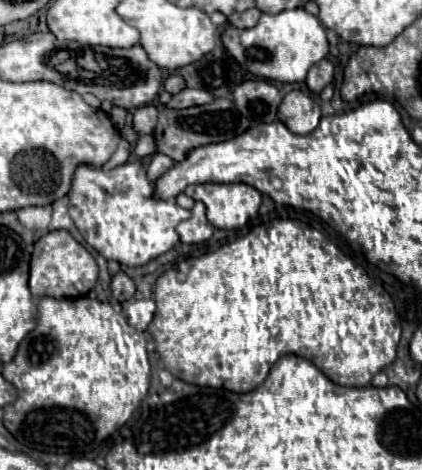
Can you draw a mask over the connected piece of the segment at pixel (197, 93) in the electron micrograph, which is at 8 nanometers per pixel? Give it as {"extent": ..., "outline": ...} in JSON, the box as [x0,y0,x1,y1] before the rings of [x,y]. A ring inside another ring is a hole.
{"extent":[167,88,213,108],"outline":[[[185,88],[179,94],[175,94],[171,98],[171,102],[167,104],[169,108],[191,108],[191,106],[201,106],[201,104],[209,104],[213,98],[213,94],[209,94],[207,90],[195,90],[195,88]]]}

